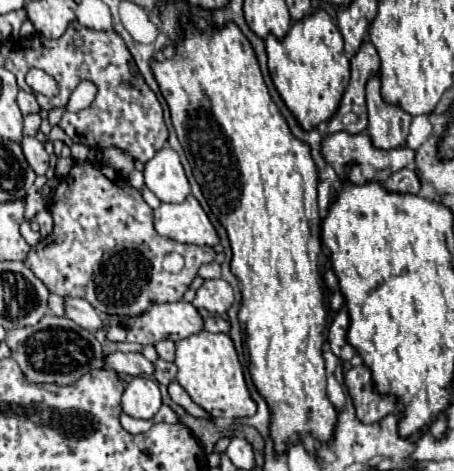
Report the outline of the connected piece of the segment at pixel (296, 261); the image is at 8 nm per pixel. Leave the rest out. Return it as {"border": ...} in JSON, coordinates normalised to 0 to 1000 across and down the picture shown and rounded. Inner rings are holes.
{"border":[[[504,51],[491,64],[478,64],[474,76],[447,72],[430,55],[416,55],[407,68],[407,81],[385,102],[385,119],[377,127],[337,132],[337,157],[341,157],[341,170],[355,187],[359,208],[372,221],[377,255],[381,255],[390,293],[407,318],[407,331],[421,348],[425,374],[430,374],[434,391],[443,395],[447,416],[452,416],[465,450],[474,450],[474,459],[482,459],[487,480],[504,497],[504,514],[509,514],[509,531],[513,531],[509,577],[526,590],[531,628],[535,628],[531,658],[526,658],[526,688],[531,688],[531,701],[540,705],[540,730],[548,743],[544,777],[553,790],[557,820],[566,824],[575,845],[584,845],[584,854],[597,870],[593,926],[601,934],[601,951],[610,964],[637,960],[645,938],[667,943],[676,926],[685,926],[698,947],[725,943],[725,938],[733,938],[738,904],[742,904],[742,870],[720,841],[720,794],[716,794],[716,760],[711,760],[711,735],[716,735],[720,701],[725,701],[725,637],[720,637],[720,616],[716,616],[716,599],[711,599],[711,577],[720,569],[725,548],[720,548],[716,527],[707,518],[707,463],[698,454],[698,378],[703,378],[703,365],[685,340],[681,310],[672,310],[667,301],[654,301],[654,293],[645,293],[632,259],[623,255],[615,229],[606,225],[606,217],[597,212],[597,204],[588,195],[588,183],[579,174],[579,161],[575,161],[575,149],[570,149],[570,136],[566,136],[566,123],[562,123],[553,93],[544,89],[544,81],[531,72],[531,64],[518,51]]]}

